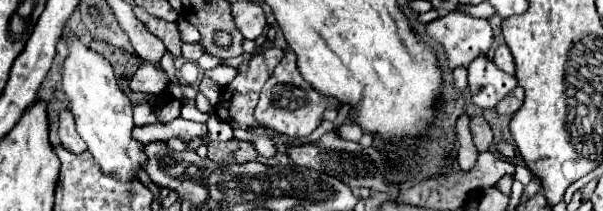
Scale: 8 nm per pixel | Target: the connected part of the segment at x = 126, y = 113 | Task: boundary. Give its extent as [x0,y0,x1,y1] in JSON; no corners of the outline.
[61,34,147,182]

